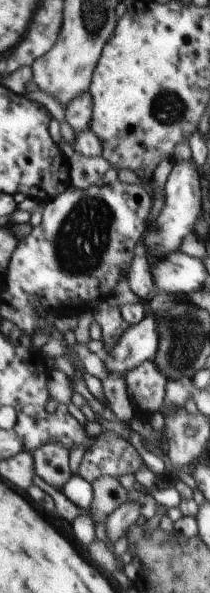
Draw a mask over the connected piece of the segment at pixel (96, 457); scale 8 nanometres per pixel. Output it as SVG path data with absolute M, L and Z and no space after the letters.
M109 431L94 436L92 446L86 452L78 468L78 473L92 483L100 476L120 477L138 471L145 463L139 453L126 440Z

